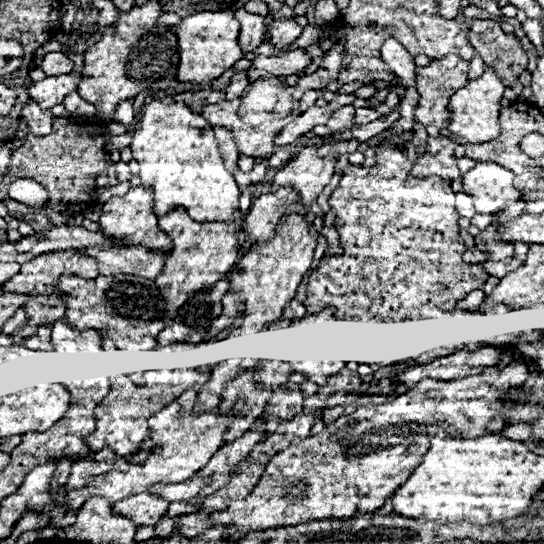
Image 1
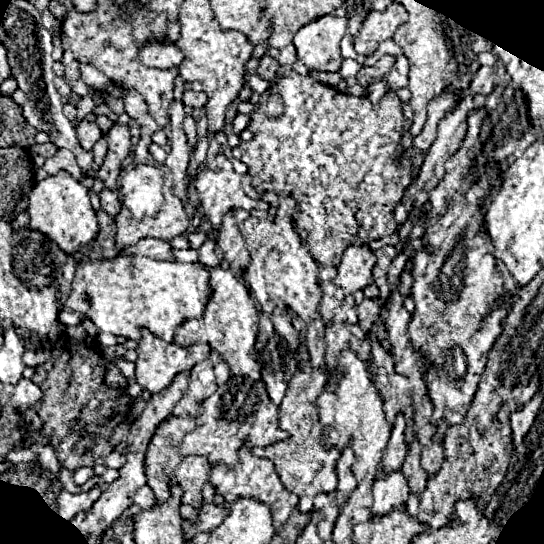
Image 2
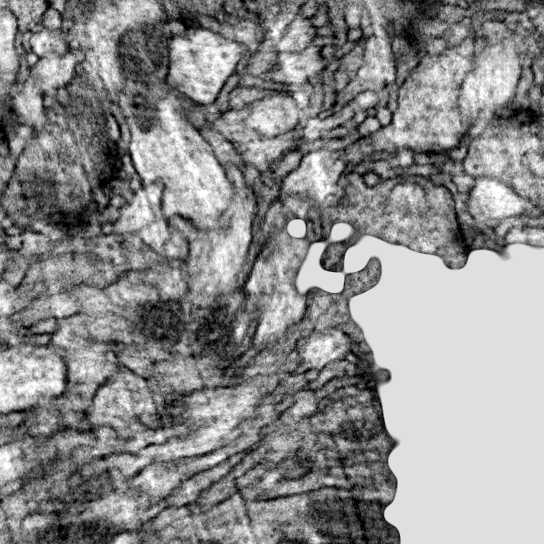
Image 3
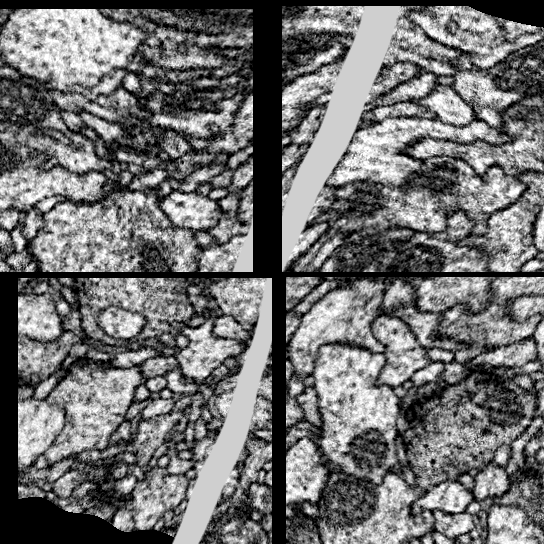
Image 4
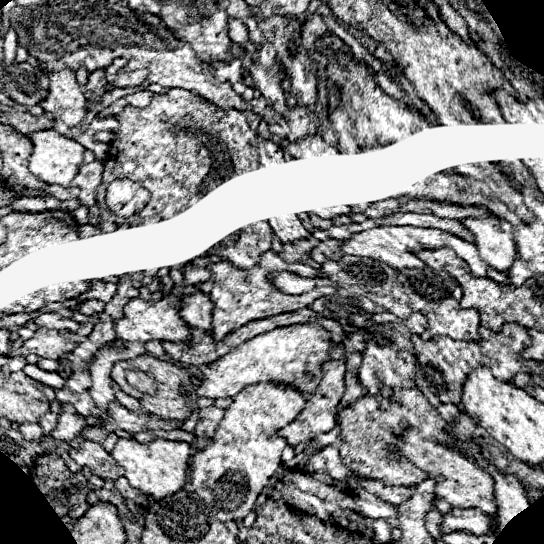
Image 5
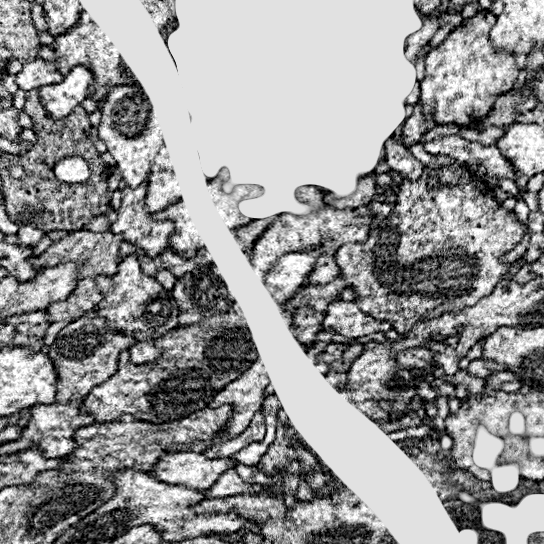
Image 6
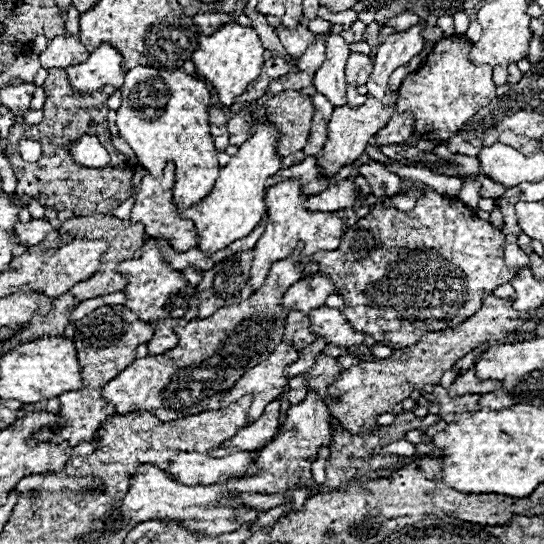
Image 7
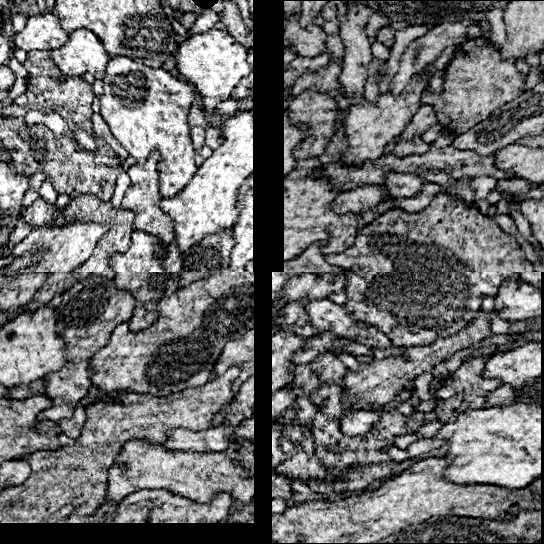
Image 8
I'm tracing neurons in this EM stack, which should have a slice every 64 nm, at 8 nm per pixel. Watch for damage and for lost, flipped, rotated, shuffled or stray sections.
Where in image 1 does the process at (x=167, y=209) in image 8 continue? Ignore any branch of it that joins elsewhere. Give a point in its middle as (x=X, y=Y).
(x=201, y=254)

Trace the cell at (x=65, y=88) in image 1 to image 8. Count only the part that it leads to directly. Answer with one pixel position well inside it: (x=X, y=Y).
(x=86, y=53)

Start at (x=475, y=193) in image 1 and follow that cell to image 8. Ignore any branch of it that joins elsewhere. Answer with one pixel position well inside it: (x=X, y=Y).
(x=535, y=165)

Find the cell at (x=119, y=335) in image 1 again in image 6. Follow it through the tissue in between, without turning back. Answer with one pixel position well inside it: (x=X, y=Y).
(x=136, y=303)

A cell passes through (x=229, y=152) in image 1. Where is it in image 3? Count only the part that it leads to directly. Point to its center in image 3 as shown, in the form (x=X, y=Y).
(x=223, y=148)

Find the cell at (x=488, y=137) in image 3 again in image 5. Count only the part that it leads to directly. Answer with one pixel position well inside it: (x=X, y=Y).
(x=15, y=145)

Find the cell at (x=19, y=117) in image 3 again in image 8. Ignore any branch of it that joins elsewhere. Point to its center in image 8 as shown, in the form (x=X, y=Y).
(x=0, y=78)

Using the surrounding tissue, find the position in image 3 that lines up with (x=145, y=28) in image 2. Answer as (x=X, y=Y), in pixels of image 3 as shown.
(x=419, y=31)

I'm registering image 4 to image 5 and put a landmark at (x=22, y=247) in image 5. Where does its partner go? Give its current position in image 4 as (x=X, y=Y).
(x=79, y=411)

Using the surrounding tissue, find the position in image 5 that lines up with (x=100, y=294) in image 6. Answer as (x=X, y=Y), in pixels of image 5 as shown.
(x=389, y=390)

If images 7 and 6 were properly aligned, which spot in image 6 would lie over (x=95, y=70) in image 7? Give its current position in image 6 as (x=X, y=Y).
(x=72, y=87)

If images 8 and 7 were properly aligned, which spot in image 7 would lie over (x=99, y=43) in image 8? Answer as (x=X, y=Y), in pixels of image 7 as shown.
(x=120, y=53)

